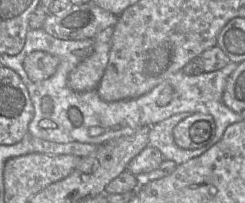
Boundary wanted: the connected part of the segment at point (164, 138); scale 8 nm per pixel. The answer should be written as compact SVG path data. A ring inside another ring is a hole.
M184 112L175 114L150 128L149 146L157 148L165 160L174 161L177 165L198 157L213 147L216 142L211 140L202 148L187 150L179 147L174 140L173 130L179 122L194 113Z

